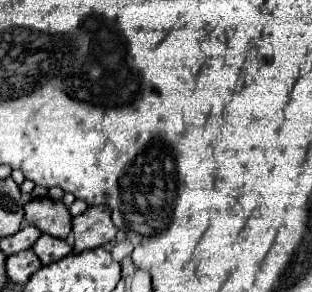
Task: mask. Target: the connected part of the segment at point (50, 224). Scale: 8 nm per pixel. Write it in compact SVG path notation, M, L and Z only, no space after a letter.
M35 198L25 204L25 220L31 226L37 226L41 232L67 238L71 232L71 214L61 200Z

